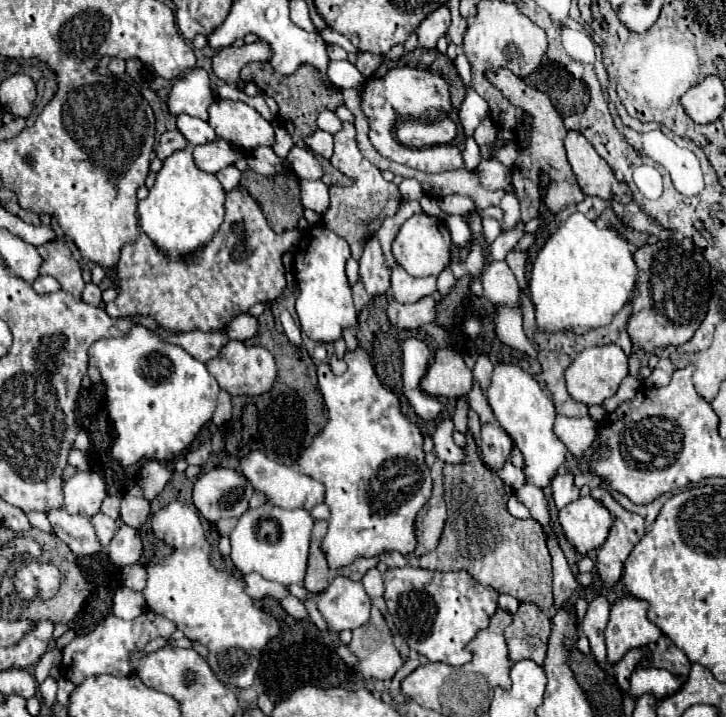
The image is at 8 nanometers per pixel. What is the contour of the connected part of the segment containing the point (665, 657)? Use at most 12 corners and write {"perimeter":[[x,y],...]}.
{"perimeter":[[661,636],[651,660],[639,666],[665,668],[683,678],[691,670],[689,658]]}

